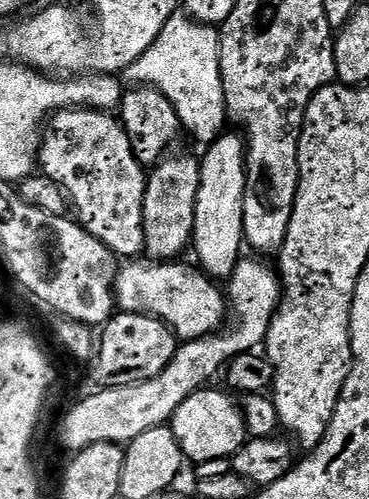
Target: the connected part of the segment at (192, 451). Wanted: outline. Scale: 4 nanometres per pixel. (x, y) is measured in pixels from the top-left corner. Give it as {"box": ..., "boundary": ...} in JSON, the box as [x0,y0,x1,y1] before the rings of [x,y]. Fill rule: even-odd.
{"box":[170,389,249,465],"boundary":[[[204,389],[194,391],[187,400],[175,411],[171,418],[170,429],[177,437],[184,456],[198,465],[214,459],[231,459],[235,452],[240,451],[249,436],[246,421],[240,404],[230,399],[230,394],[222,395],[219,391]]]}

